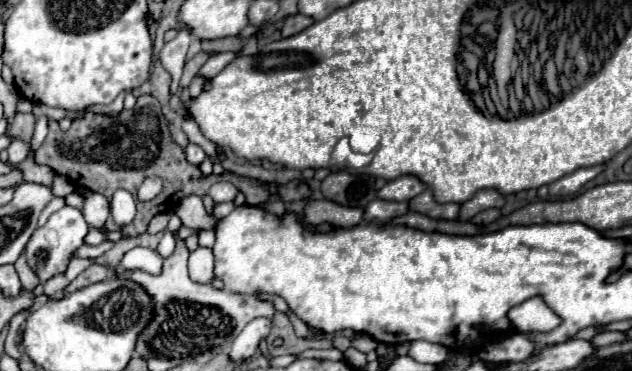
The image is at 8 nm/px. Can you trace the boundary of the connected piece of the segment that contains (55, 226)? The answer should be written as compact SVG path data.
M64 205L60 211L52 213L50 219L46 221L46 225L38 227L34 231L34 235L30 237L30 241L26 243L24 255L26 255L28 267L38 275L38 279L42 283L46 283L48 279L52 279L52 277L56 277L68 269L68 263L72 261L76 249L84 245L86 235L88 235L88 225L84 221L82 211Z

